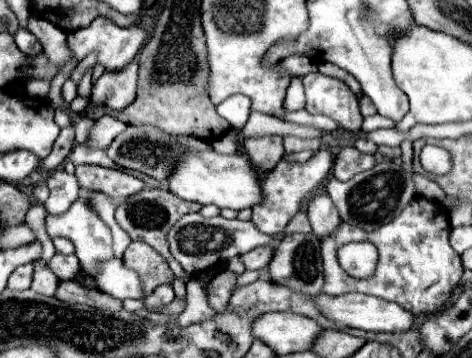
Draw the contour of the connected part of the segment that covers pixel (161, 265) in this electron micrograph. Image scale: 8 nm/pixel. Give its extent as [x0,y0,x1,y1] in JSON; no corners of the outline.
[124,242,174,296]

